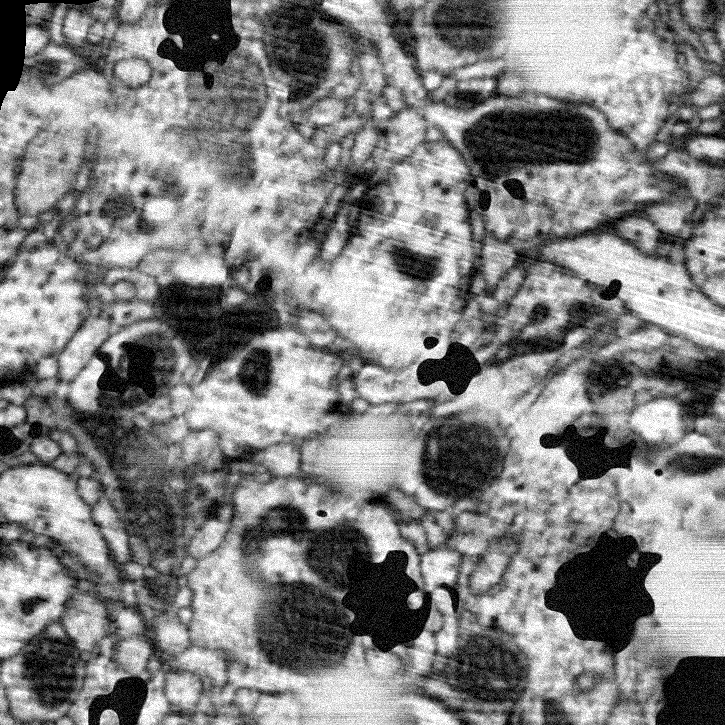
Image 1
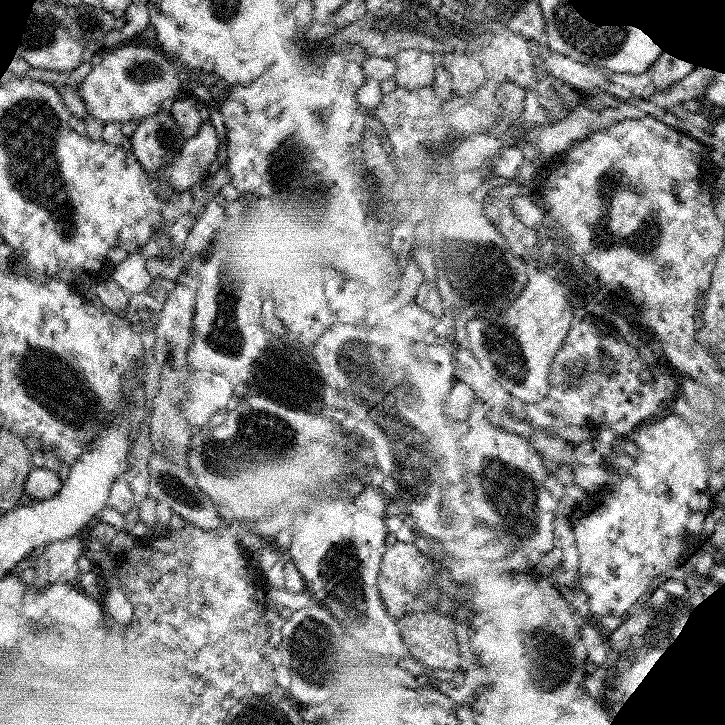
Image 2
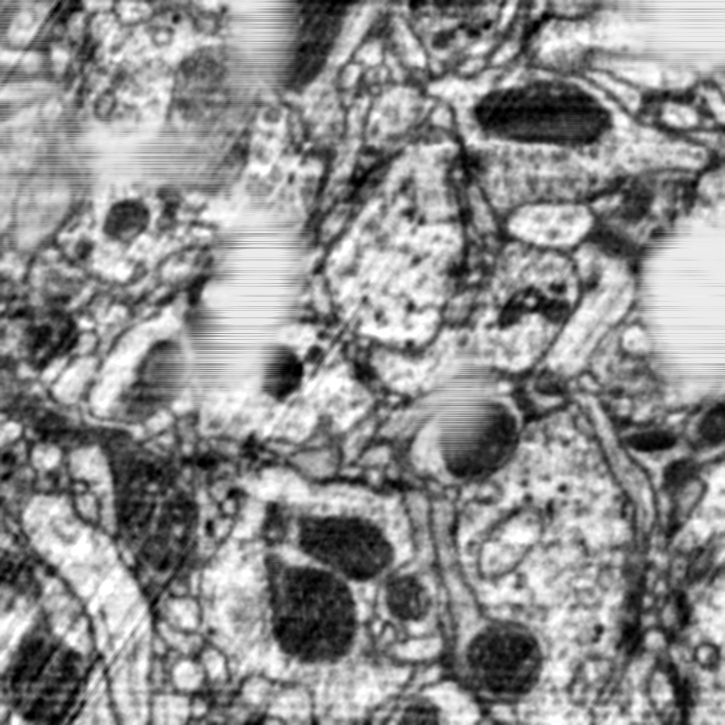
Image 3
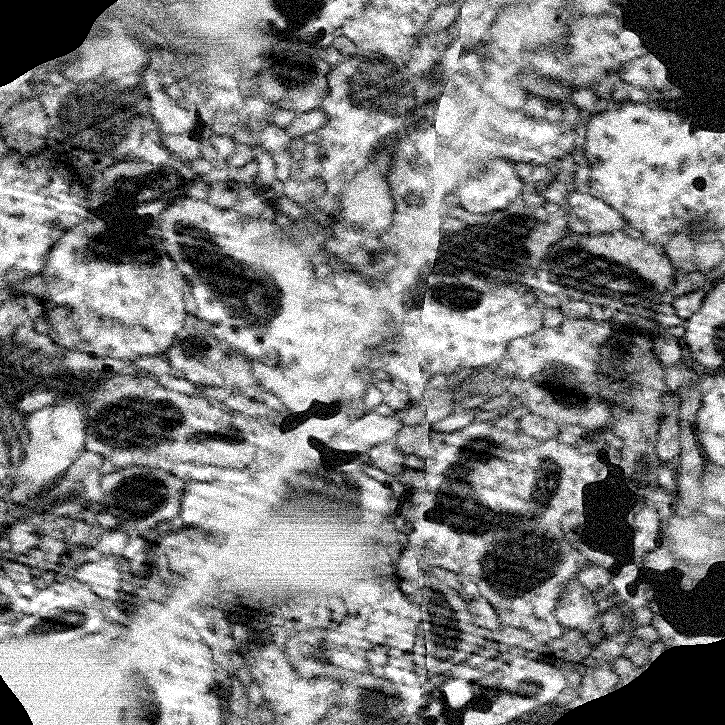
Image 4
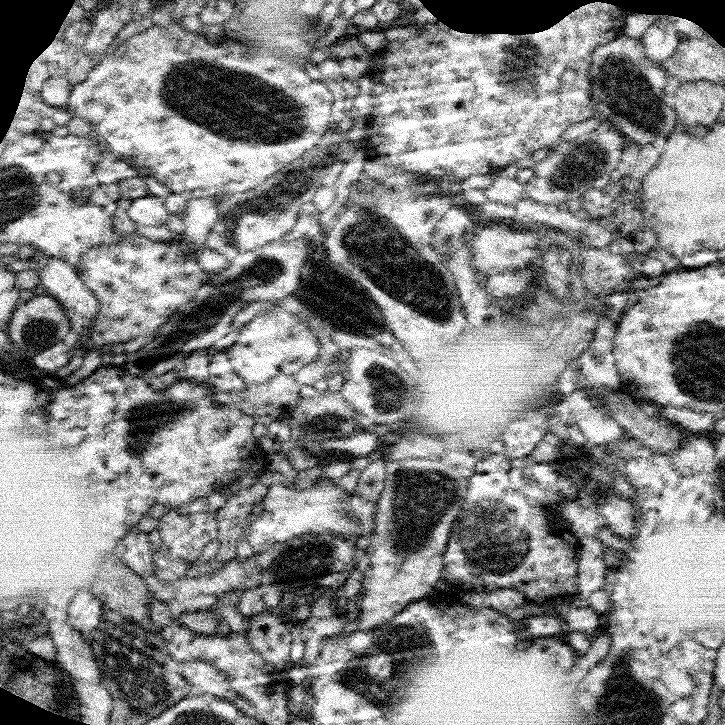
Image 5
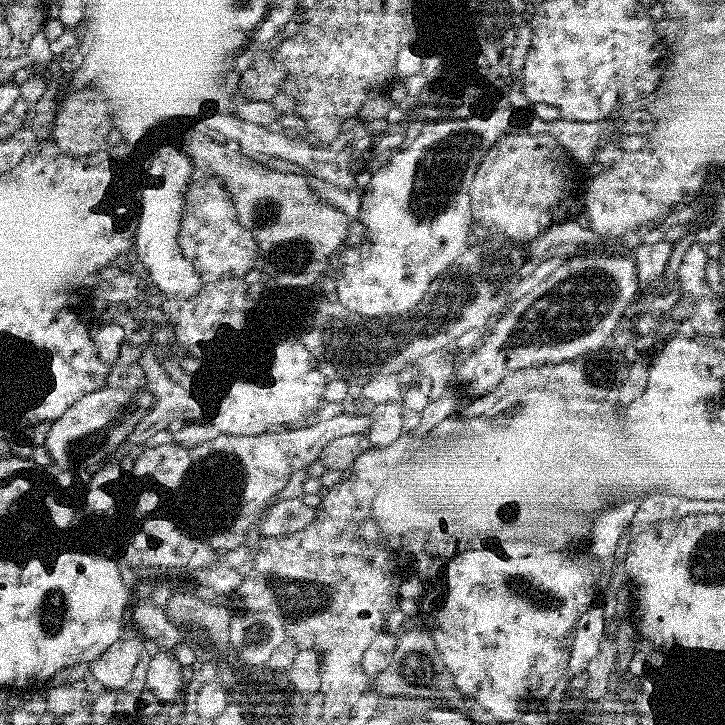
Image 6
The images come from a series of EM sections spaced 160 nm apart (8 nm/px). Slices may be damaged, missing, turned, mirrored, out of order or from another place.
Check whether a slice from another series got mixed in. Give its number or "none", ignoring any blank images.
none

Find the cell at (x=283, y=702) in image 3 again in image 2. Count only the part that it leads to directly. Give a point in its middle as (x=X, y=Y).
(x=466, y=73)

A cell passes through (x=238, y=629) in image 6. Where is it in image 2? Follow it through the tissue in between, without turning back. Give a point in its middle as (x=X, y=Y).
(x=415, y=68)

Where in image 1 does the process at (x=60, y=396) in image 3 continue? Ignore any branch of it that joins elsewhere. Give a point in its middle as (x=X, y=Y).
(x=91, y=337)

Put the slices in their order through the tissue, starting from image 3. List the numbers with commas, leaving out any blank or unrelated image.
3, 1, 4, 6, 2, 5

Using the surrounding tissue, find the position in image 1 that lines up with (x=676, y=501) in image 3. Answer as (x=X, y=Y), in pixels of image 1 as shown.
(x=663, y=506)

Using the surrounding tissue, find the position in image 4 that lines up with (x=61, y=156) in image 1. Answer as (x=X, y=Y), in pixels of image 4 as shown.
(x=548, y=37)

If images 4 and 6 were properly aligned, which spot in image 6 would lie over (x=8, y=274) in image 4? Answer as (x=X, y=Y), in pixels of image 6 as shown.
(x=623, y=106)

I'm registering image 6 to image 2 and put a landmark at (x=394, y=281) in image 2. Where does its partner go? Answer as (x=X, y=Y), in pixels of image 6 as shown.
(x=358, y=444)

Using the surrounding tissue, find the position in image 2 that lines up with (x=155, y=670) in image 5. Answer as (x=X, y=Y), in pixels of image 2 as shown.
(x=508, y=14)

